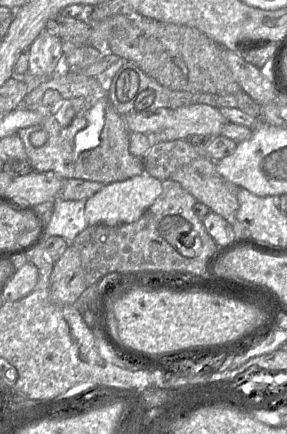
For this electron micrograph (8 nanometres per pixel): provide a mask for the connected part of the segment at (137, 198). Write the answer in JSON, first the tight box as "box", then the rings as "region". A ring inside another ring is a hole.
{"box":[85,173,162,226],"region":[[[143,173],[124,181],[106,184],[85,201],[85,217],[88,226],[117,226],[138,221],[162,192],[162,181]]]}

